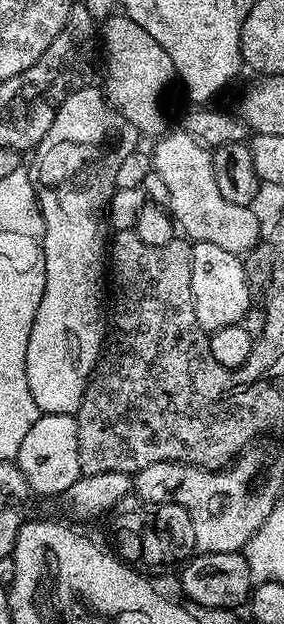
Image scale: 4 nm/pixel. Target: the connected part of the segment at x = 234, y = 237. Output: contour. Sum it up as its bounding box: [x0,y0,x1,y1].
[152,128,263,256]

